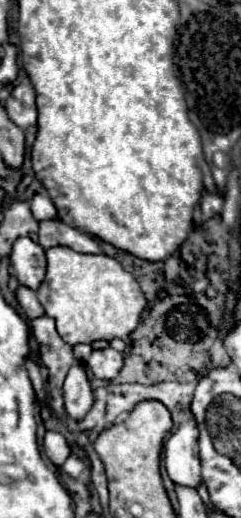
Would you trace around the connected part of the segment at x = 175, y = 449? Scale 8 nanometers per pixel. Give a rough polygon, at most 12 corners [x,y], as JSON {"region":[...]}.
{"region":[[190,421],[164,445],[174,485],[198,489],[198,427]]}

